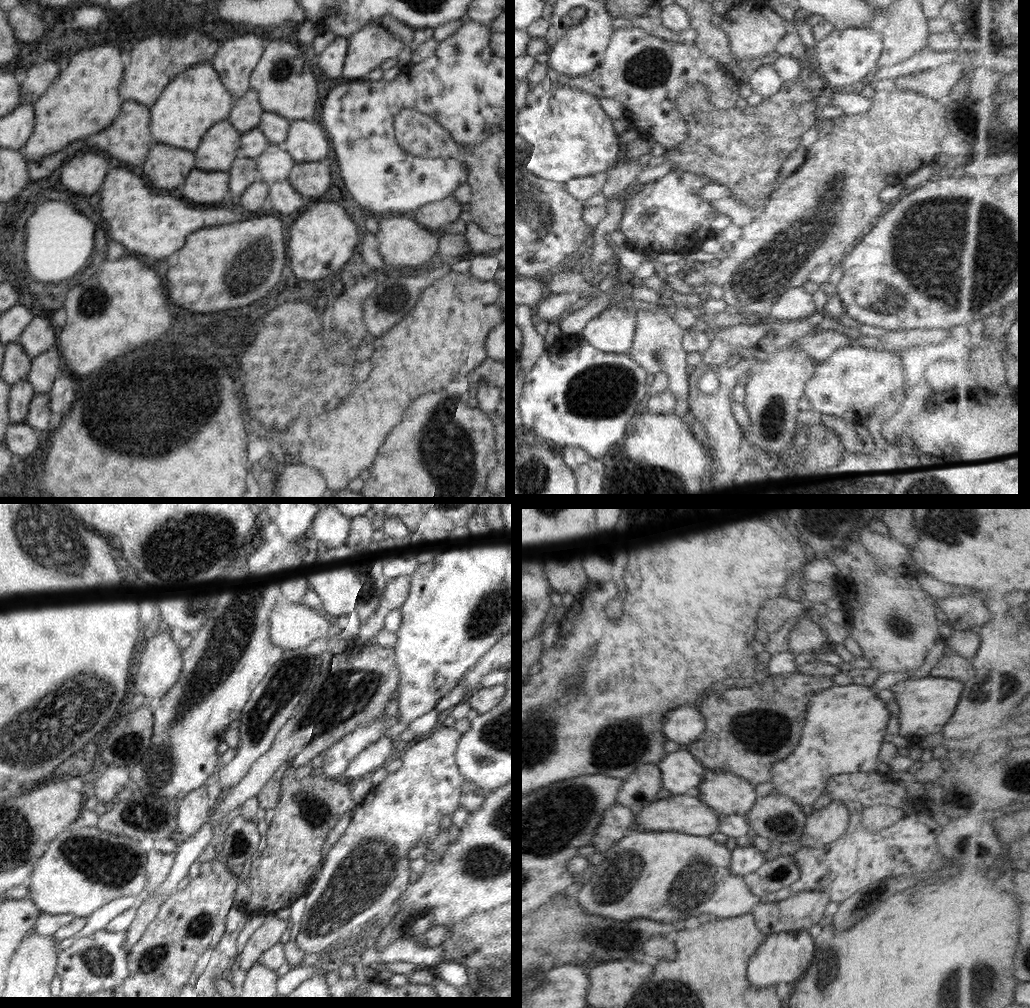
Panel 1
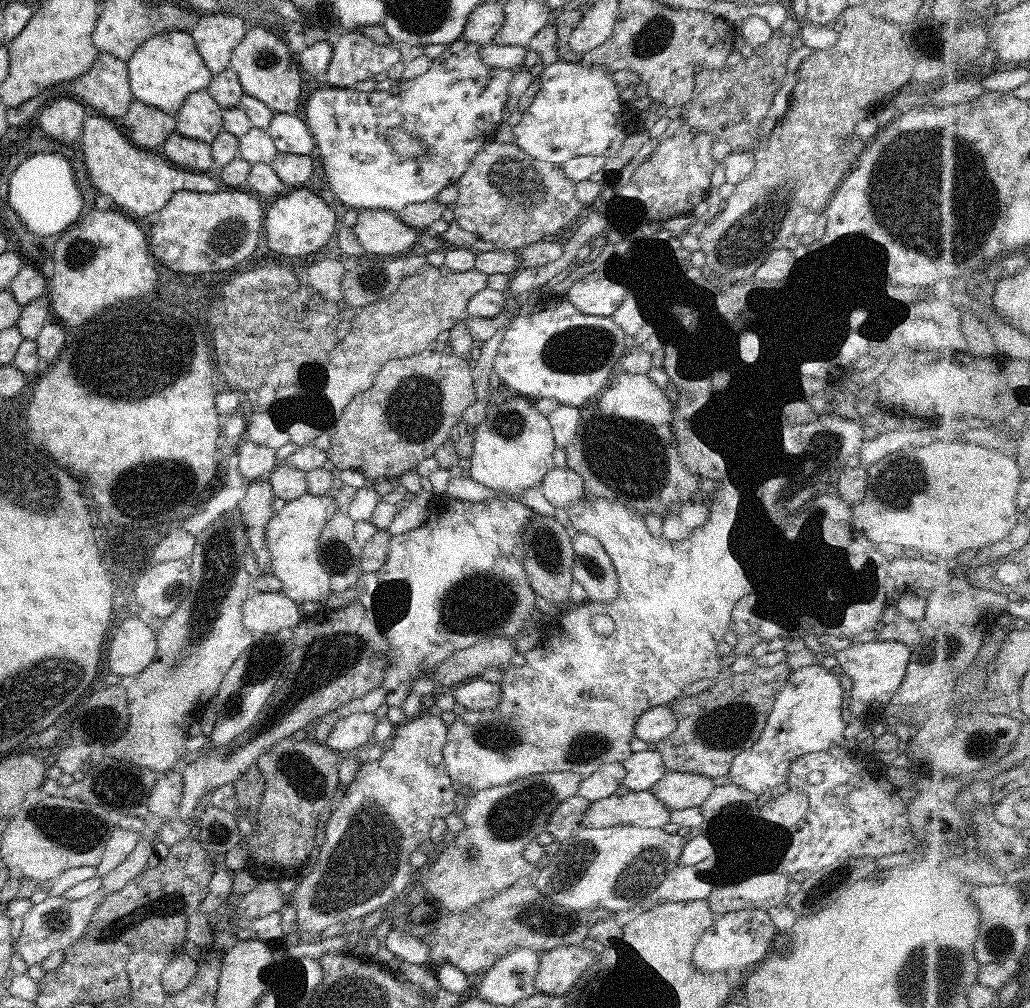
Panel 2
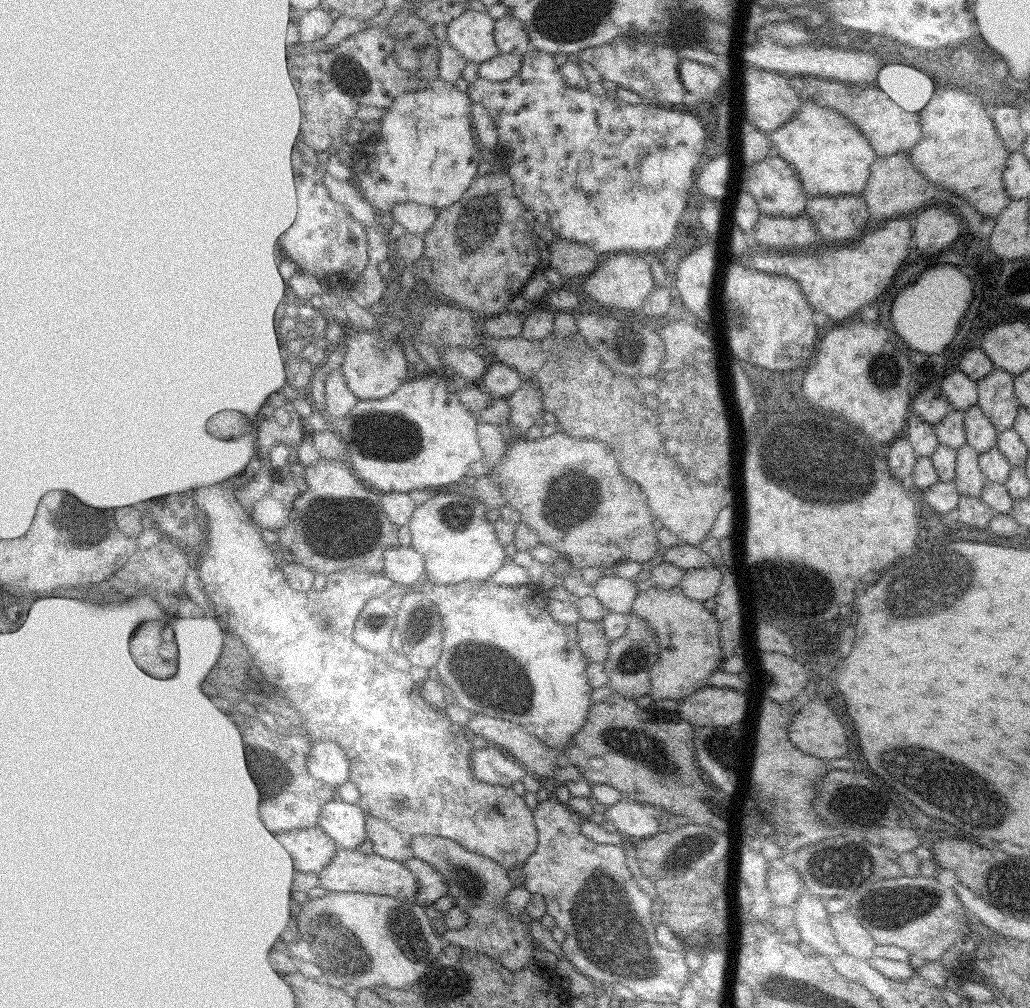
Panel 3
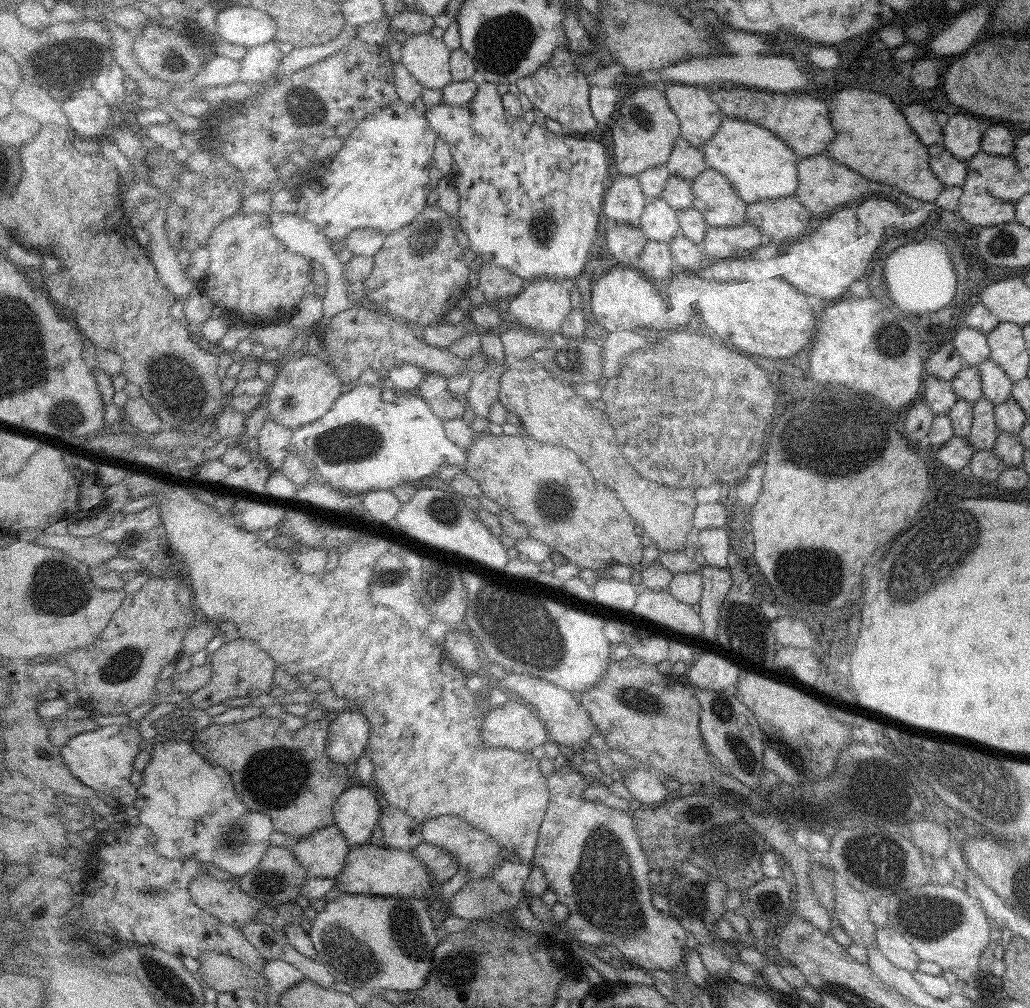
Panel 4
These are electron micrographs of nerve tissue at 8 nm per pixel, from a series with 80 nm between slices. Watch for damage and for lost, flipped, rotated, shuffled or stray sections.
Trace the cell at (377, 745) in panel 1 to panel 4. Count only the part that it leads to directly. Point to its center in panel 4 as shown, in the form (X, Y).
(645, 788)

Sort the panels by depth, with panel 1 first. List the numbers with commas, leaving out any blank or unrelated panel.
1, 2, 3, 4

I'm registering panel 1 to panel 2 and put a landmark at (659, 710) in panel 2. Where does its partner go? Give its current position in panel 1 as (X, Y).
(684, 705)

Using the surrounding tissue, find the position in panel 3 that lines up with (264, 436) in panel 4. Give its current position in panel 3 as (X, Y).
(327, 396)

